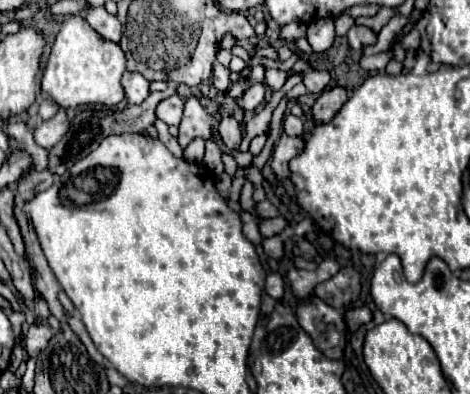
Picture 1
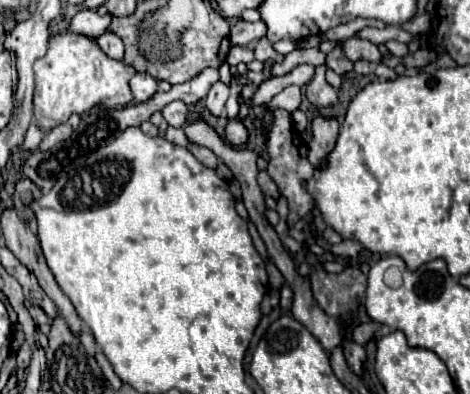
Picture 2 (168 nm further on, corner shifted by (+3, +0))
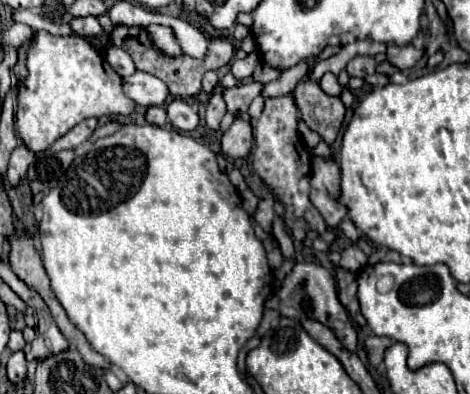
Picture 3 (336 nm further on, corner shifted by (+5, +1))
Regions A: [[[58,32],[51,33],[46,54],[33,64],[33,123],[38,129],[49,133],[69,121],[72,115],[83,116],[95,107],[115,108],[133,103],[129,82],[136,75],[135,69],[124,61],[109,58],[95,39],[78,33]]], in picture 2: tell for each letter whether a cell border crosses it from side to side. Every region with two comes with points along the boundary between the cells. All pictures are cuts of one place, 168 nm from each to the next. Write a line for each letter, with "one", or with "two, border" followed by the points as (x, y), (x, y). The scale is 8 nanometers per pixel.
A: one

